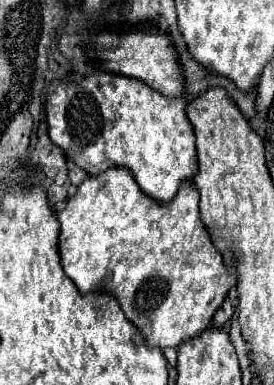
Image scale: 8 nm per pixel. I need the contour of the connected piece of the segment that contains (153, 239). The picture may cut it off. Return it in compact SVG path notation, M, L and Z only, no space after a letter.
M109 168L103 174L87 176L57 216L61 222L59 252L65 274L81 294L97 288L115 296L125 316L141 330L149 346L159 346L161 350L169 346L177 348L185 340L201 334L237 282L235 266L227 264L219 254L199 216L199 192L193 182L183 182L177 196L161 204L143 196L127 168Z

